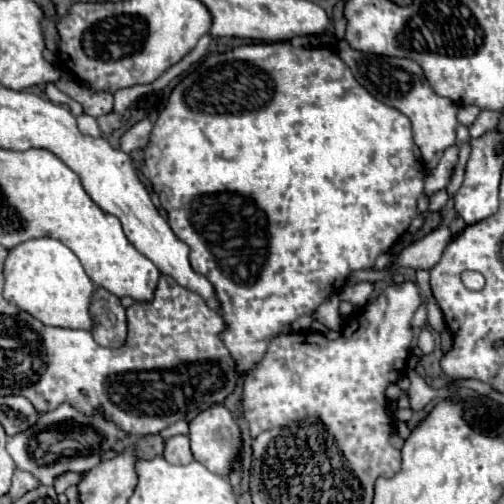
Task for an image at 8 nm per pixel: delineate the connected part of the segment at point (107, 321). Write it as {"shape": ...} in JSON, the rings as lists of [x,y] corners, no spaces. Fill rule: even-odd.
{"shape":[[[97,288],[91,312],[97,318],[97,326],[93,330],[93,338],[103,348],[121,348],[127,336],[125,308],[119,304],[119,298]]]}

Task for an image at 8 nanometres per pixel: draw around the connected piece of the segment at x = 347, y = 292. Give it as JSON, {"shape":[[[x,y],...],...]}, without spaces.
{"shape":[[[361,282],[361,284],[353,284],[353,286],[345,286],[339,292],[339,298],[345,302],[351,302],[353,306],[365,306],[369,302],[369,296],[373,292],[373,284],[369,282]]]}

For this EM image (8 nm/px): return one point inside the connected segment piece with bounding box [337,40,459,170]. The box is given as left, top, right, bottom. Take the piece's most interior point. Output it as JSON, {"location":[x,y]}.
{"location":[398,82]}

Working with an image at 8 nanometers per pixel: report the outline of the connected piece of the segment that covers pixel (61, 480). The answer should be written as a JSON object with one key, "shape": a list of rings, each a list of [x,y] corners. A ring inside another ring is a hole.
{"shape":[[[66,473],[57,478],[54,484],[54,489],[57,492],[57,494],[64,493],[69,486],[76,485],[77,482],[79,482],[80,478],[81,474]]]}

